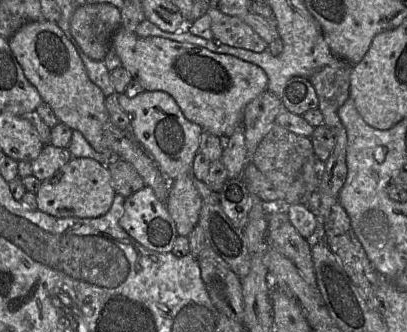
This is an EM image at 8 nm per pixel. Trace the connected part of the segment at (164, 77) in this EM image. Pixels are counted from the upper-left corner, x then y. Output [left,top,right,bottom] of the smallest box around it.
[110,26,268,140]

